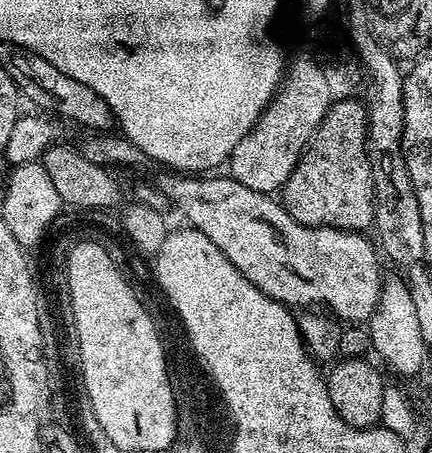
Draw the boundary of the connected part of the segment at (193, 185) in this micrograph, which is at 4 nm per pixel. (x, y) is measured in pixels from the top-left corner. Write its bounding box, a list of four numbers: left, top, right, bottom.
[154,170,381,322]

